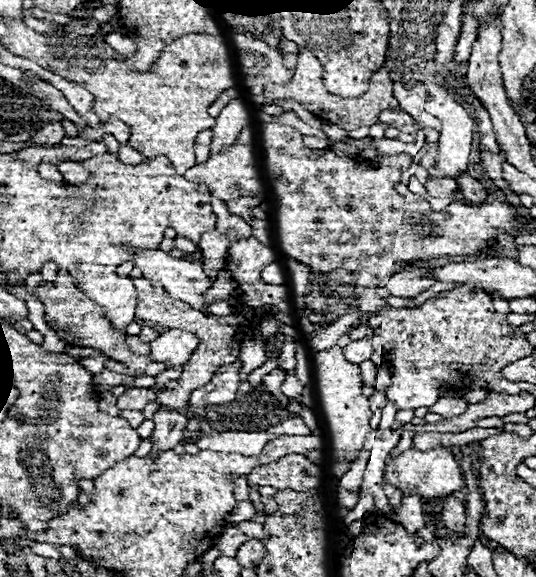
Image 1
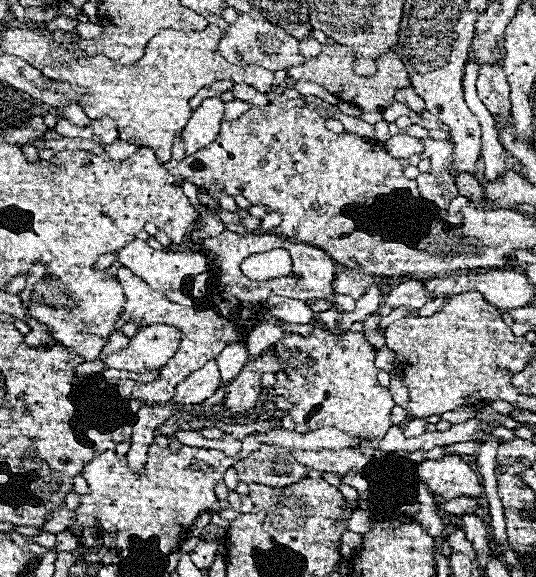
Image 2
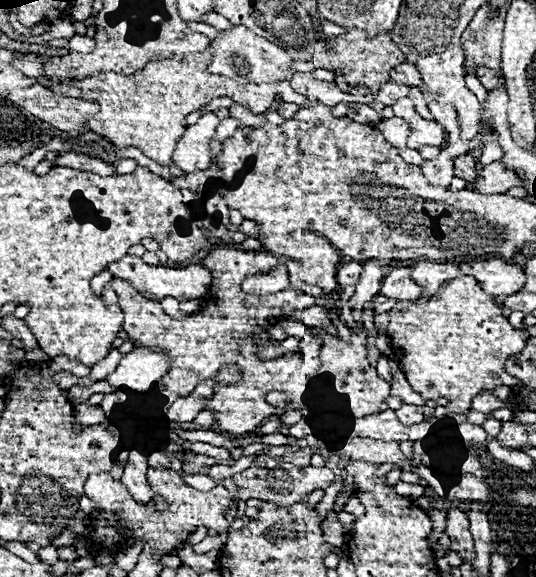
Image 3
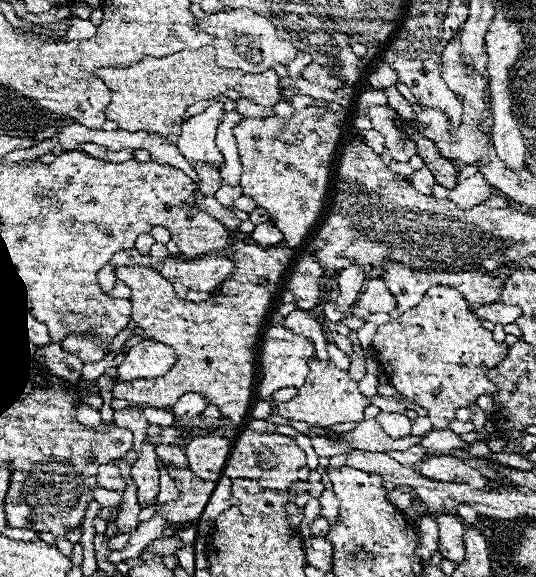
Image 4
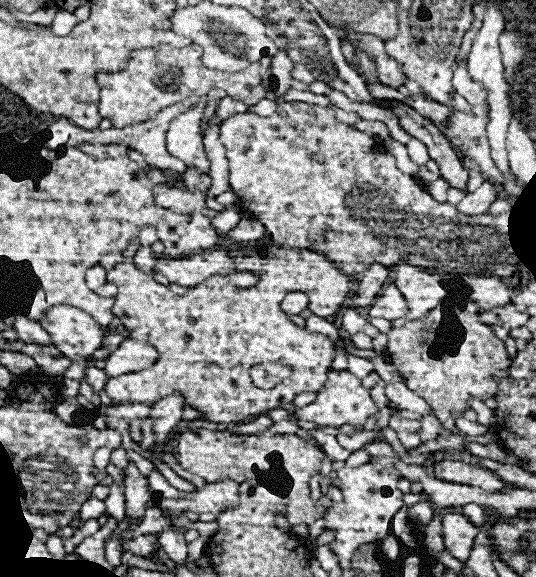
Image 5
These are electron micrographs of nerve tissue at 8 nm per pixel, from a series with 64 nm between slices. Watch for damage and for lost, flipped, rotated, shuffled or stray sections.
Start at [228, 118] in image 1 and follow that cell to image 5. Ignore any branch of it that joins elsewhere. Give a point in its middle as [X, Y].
[184, 136]

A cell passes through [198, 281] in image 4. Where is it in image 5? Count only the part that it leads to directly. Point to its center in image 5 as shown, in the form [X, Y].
[189, 273]

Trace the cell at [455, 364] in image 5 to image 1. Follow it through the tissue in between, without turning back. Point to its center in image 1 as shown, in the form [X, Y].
[455, 339]

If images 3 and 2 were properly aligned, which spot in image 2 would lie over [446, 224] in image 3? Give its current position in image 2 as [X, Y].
[446, 239]

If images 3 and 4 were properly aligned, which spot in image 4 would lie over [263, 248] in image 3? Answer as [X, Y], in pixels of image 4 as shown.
[281, 239]

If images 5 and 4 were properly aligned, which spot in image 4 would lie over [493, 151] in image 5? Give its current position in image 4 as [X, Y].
[479, 147]

